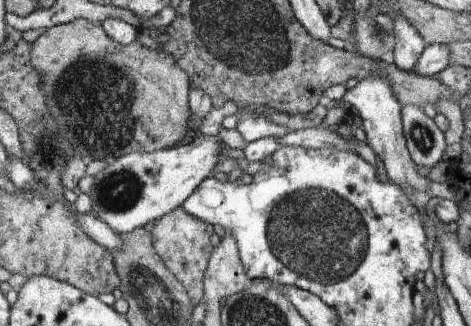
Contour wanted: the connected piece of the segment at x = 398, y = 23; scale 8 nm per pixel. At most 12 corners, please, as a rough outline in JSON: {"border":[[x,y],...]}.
{"border":[[393,20],[391,61],[412,73],[426,44],[407,20]]}

